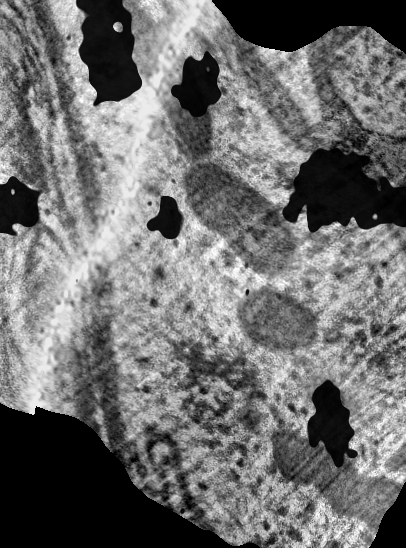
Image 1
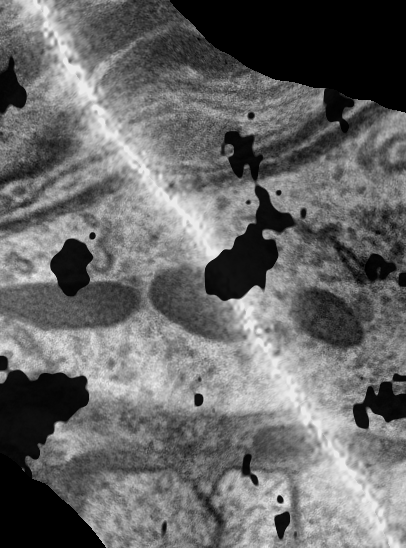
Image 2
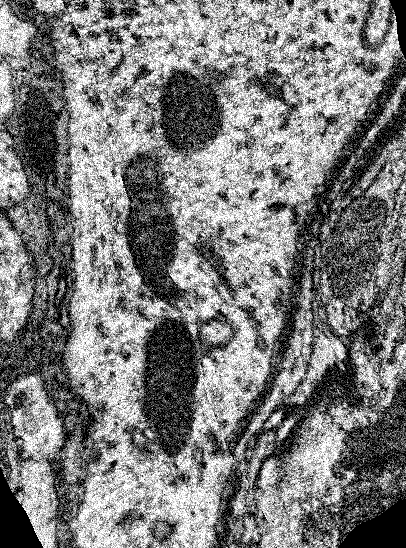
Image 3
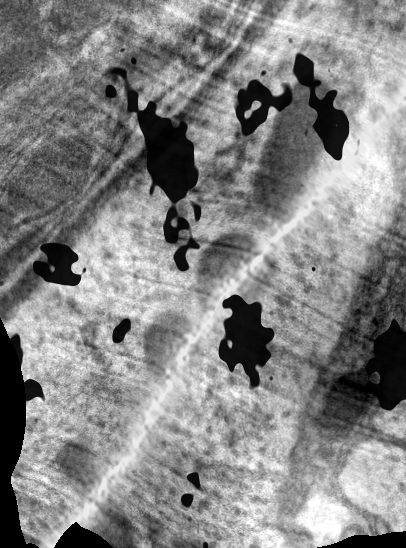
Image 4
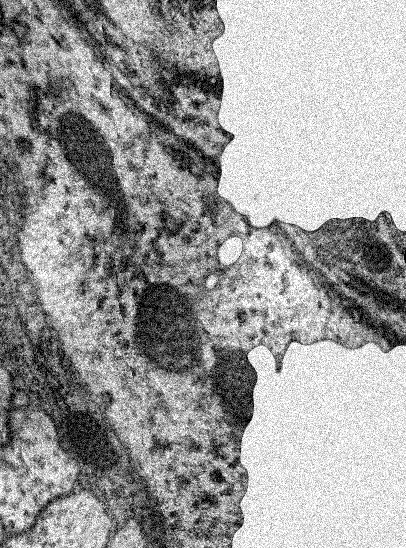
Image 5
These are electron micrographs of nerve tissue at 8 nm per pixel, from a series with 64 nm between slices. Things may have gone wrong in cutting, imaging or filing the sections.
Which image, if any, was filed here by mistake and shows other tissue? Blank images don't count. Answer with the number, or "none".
none

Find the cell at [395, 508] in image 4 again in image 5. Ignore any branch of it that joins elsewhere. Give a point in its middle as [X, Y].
[72, 534]

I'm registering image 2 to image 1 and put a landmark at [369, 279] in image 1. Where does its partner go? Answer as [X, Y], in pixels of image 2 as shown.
[324, 398]

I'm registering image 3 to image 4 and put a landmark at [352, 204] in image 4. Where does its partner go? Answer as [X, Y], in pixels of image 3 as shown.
[99, 349]

